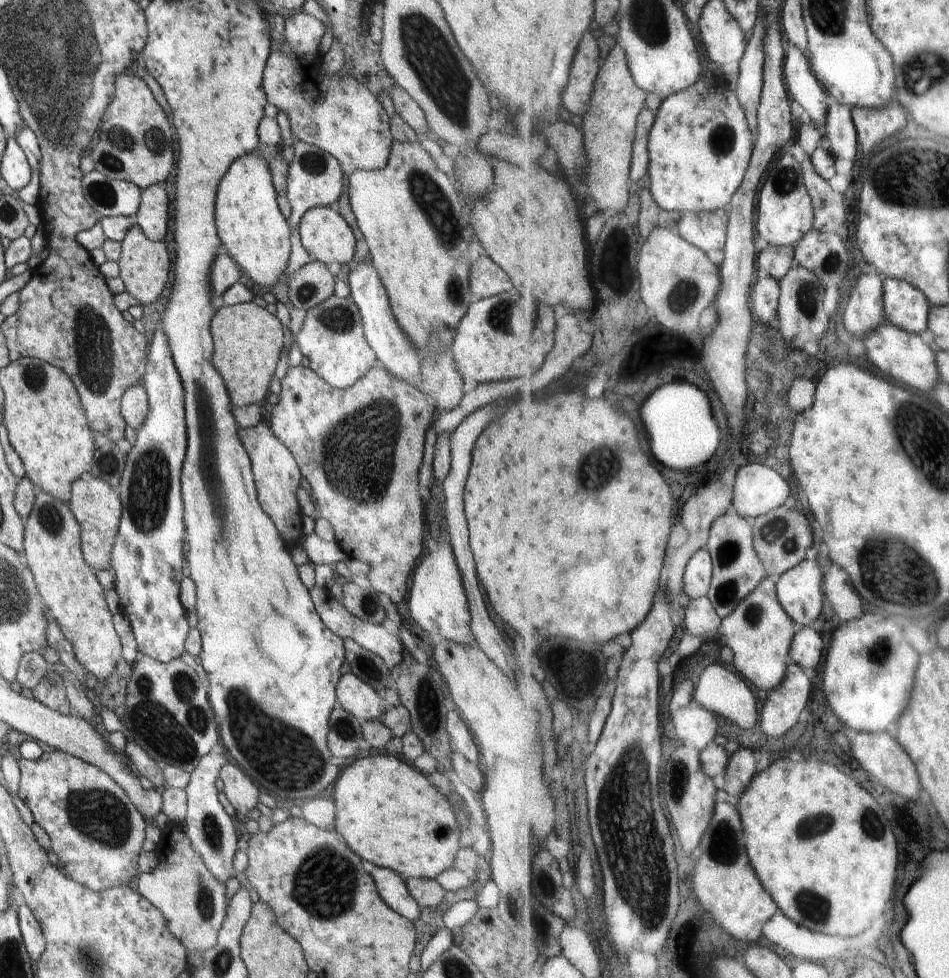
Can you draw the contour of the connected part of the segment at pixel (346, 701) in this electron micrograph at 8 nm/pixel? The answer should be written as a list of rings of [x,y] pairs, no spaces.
[[[347,673],[340,677],[336,685],[338,705],[359,720],[380,719],[382,700],[380,694],[367,682],[362,682],[354,674]]]

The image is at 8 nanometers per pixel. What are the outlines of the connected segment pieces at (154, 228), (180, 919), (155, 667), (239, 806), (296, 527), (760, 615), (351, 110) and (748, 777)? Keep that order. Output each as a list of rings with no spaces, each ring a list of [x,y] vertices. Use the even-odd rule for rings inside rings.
[[[152,185],[141,192],[141,203],[134,219],[144,236],[163,242],[168,232],[168,198],[163,185]]]
[[[171,821],[161,832],[161,841],[155,848],[156,868],[137,876],[138,892],[160,910],[166,926],[184,944],[187,952],[206,952],[216,946],[218,932],[226,918],[226,886],[218,882],[204,866],[200,854],[192,848],[183,823]]]
[[[145,655],[140,662],[132,665],[127,682],[126,697],[122,699],[124,720],[121,723],[129,740],[150,756],[160,769],[170,765],[192,774],[205,754],[217,750],[217,720],[208,698],[207,686],[204,686],[196,670],[182,662],[181,658],[163,663]]]
[[[228,763],[220,768],[219,777],[224,783],[223,792],[238,813],[239,820],[257,808],[262,789],[241,768]]]
[[[263,421],[252,428],[239,427],[238,438],[240,438],[240,442],[242,442],[242,446],[244,446],[244,450],[250,459],[258,502],[260,502],[262,510],[274,522],[280,538],[284,540],[284,544],[290,550],[295,546],[301,546],[304,536],[302,533],[303,514],[298,505],[298,500],[296,500],[296,492],[300,487],[302,477],[294,456]]]
[[[766,577],[750,597],[737,605],[728,618],[723,619],[722,638],[719,642],[734,651],[734,668],[753,686],[768,693],[779,689],[786,680],[792,642],[796,640],[799,630],[800,626],[791,618],[780,600],[777,579]]]
[[[302,10],[285,17],[284,38],[281,39],[278,48],[276,45],[271,48],[265,62],[262,88],[266,100],[288,116],[291,134],[295,140],[317,146],[336,158],[347,176],[355,170],[384,170],[393,143],[388,114],[376,96],[366,86],[362,86],[352,74],[343,70],[339,74],[322,74],[320,68],[323,54],[320,54],[320,42],[325,32],[326,27],[322,21]],[[304,82],[318,82],[318,88],[310,88],[314,90],[312,96],[304,88]]]
[[[741,747],[731,756],[726,775],[725,790],[740,798],[750,788],[758,774],[757,752],[750,747]]]

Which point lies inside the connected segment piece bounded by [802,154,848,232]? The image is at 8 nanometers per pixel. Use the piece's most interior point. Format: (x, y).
(831, 212)

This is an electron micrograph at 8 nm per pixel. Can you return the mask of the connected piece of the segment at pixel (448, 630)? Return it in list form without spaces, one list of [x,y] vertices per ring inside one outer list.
[[[444,523],[442,529],[443,533],[438,536],[438,540],[429,554],[422,557],[420,564],[414,569],[410,597],[407,598],[408,608],[412,620],[428,635],[438,634],[438,636],[442,636],[442,639],[450,640],[460,646],[470,646],[474,641],[472,630],[470,630],[472,616],[468,610],[468,600],[464,596],[462,576],[458,572],[456,558],[450,548],[450,538],[445,532]]]

